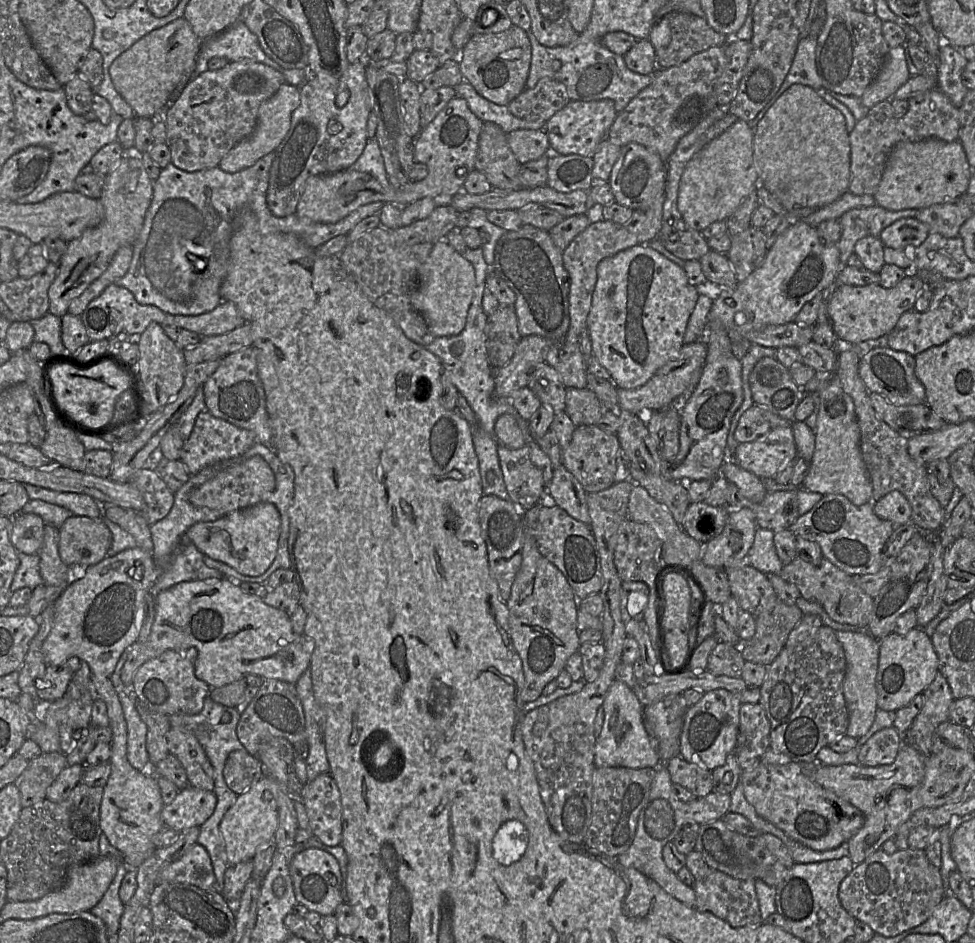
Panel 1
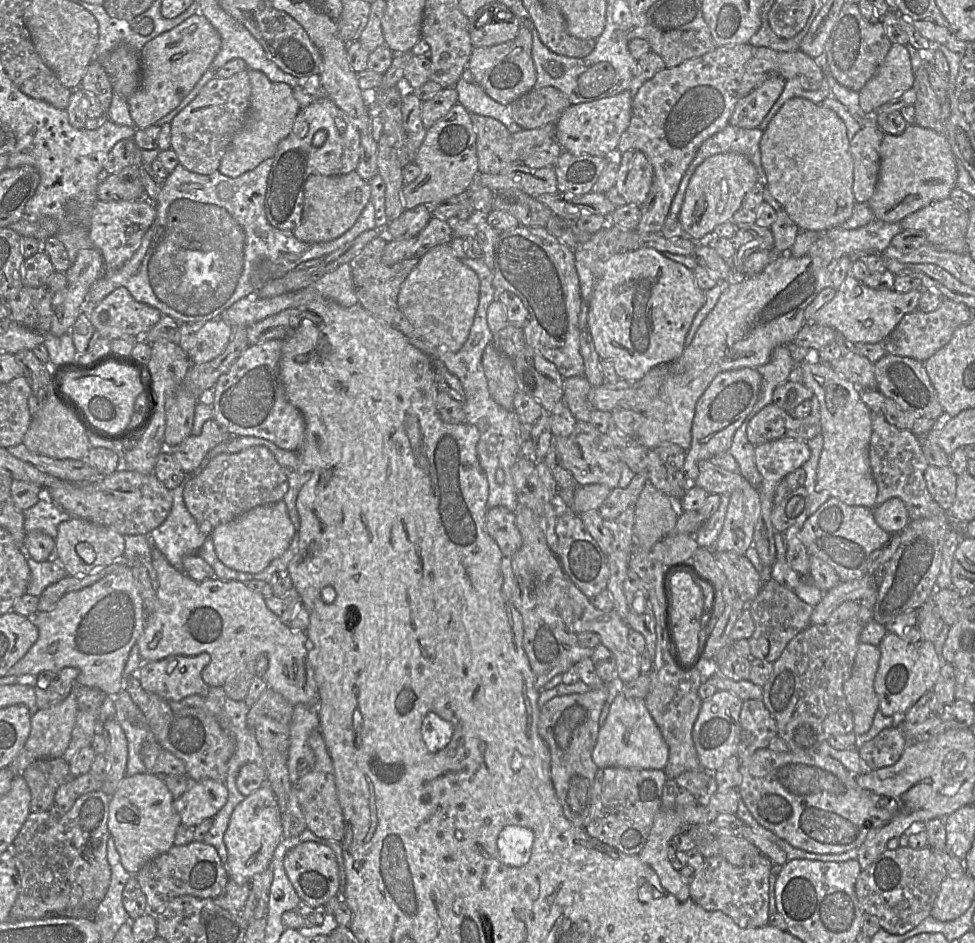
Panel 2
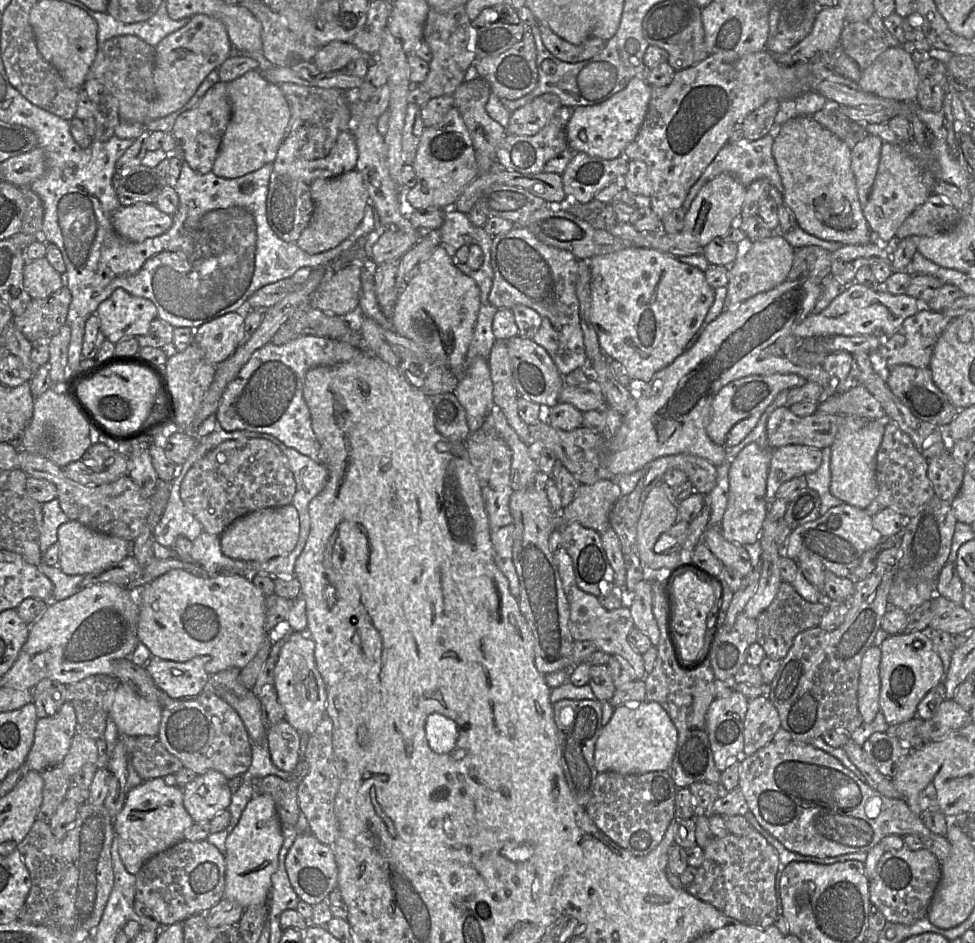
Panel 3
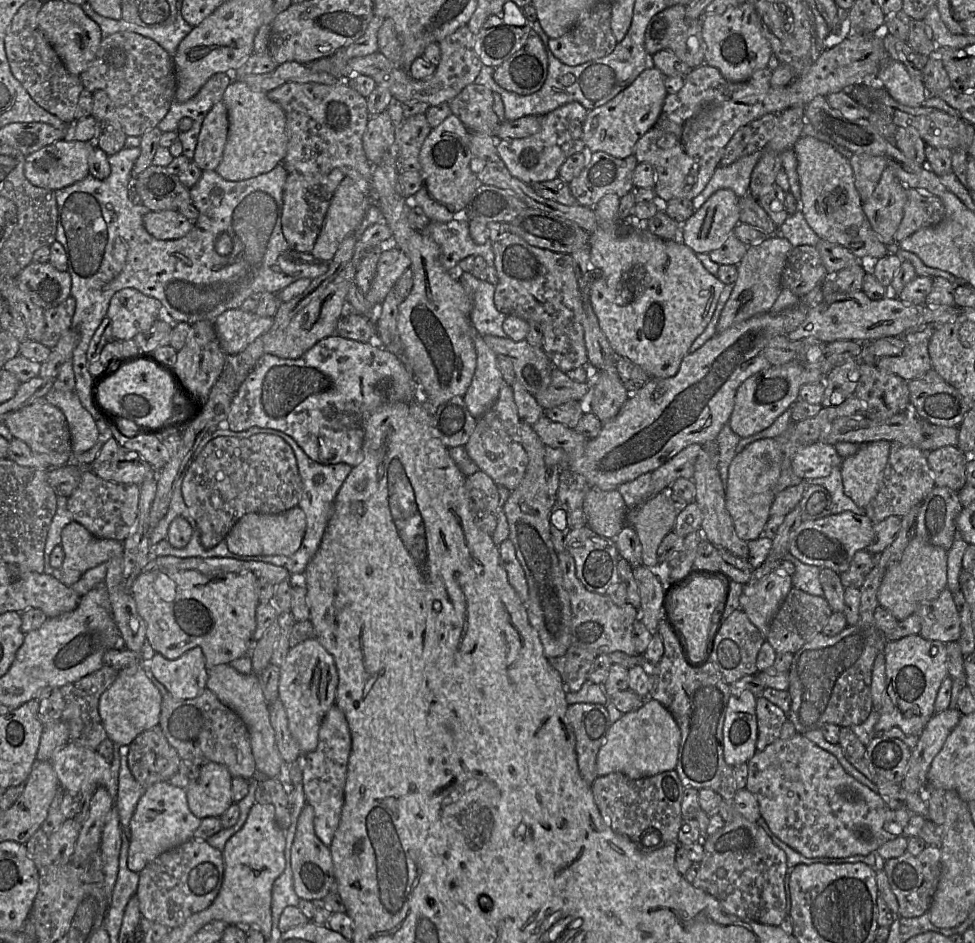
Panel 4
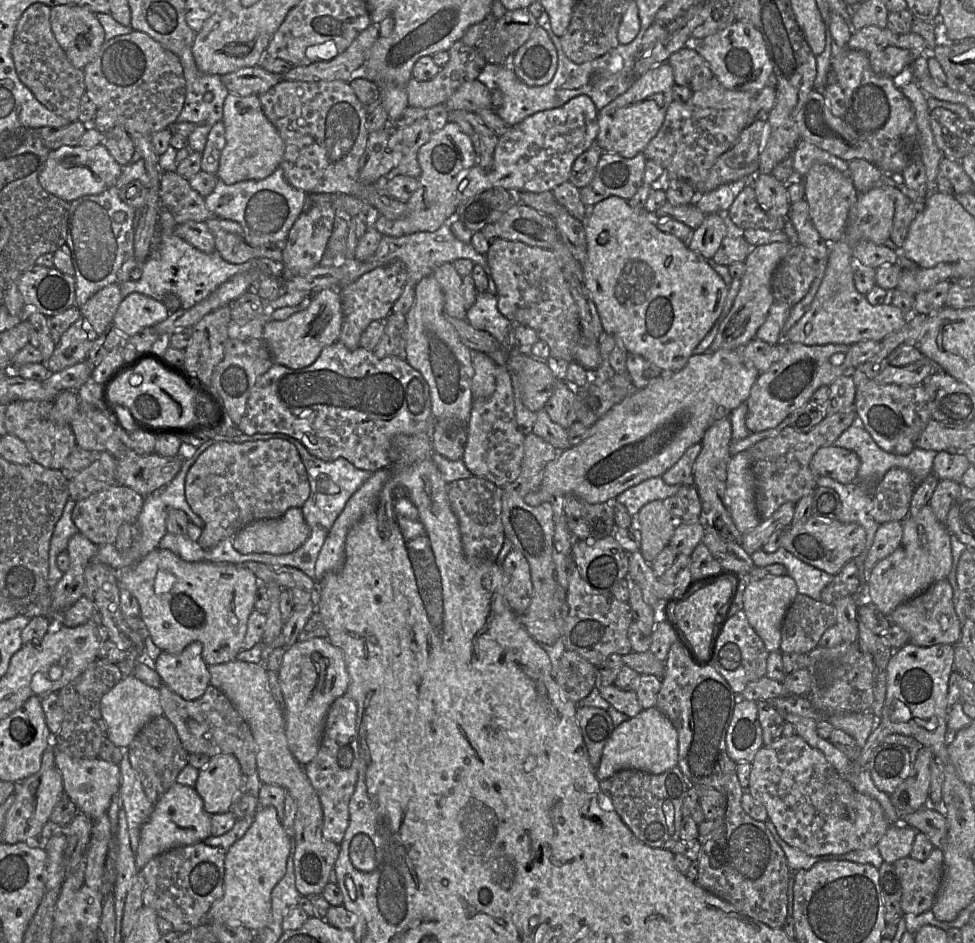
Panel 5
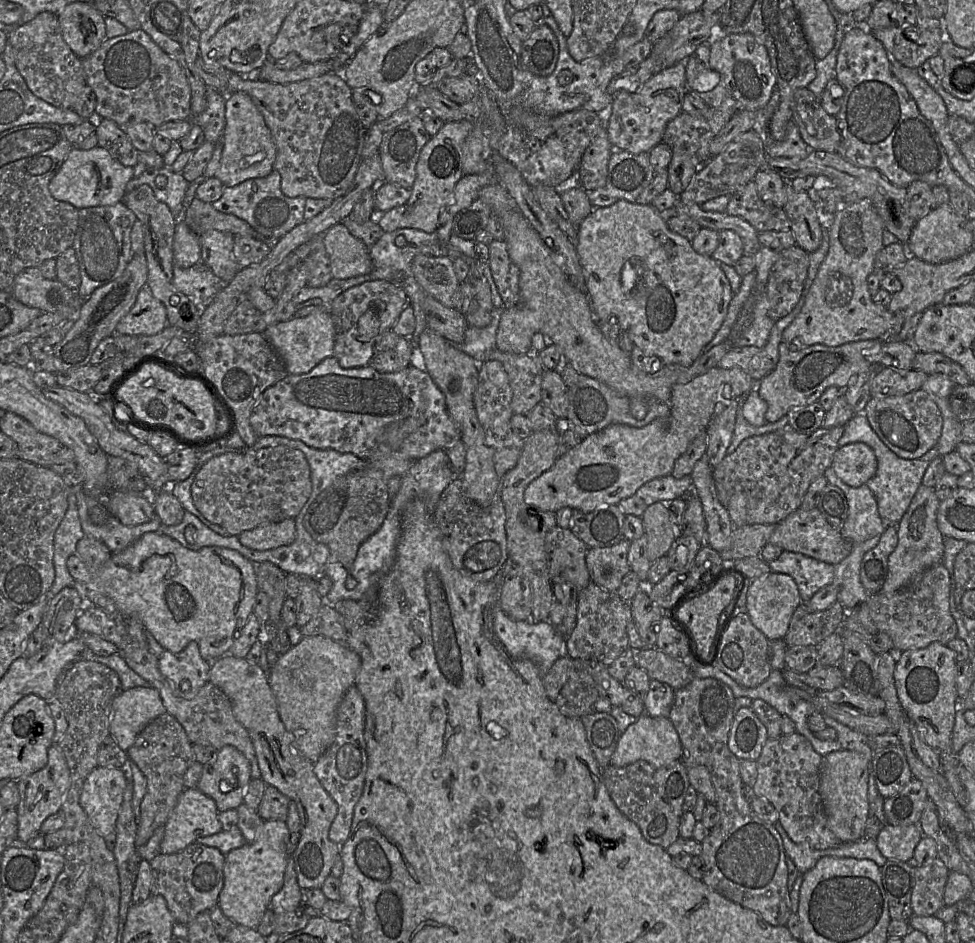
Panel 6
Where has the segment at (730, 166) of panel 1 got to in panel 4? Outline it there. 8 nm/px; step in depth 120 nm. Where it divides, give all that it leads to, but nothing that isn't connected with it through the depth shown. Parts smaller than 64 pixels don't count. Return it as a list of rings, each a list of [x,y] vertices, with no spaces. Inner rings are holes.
[[[720,189],[716,191],[682,224],[680,241],[685,243],[695,253],[709,254],[717,248],[727,236],[733,233],[734,228],[739,223],[739,199],[731,189]]]

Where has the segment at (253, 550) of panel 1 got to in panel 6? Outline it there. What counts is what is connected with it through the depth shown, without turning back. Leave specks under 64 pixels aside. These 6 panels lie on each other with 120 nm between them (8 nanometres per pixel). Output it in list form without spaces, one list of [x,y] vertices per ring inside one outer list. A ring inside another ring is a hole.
[[[294,518],[281,522],[261,524],[251,530],[242,532],[240,543],[252,550],[265,551],[291,544],[296,537]]]

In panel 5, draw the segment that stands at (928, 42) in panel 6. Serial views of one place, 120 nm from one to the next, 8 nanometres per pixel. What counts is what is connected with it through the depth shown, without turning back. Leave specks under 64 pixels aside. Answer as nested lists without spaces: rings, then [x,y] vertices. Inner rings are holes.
[[[864,26],[859,30],[853,31],[848,41],[848,47],[854,50],[863,50],[868,54],[872,69],[884,76],[895,77],[905,67],[911,67],[914,61],[922,54],[931,53],[923,37],[914,32],[898,34],[888,27],[881,28],[876,26]]]

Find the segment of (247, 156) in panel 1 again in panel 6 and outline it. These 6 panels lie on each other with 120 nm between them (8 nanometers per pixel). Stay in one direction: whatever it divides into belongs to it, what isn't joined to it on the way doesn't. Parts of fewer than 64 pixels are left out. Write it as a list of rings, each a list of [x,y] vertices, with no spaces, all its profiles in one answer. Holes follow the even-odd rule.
[[[238,92],[226,97],[222,156],[215,172],[224,186],[232,187],[252,178],[268,176],[274,169],[276,144],[262,114],[249,95]]]

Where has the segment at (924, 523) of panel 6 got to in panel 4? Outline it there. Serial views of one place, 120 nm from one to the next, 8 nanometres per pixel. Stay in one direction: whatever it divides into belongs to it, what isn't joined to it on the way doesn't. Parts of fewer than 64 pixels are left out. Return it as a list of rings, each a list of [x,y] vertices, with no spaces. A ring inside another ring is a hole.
[[[914,536],[899,561],[887,569],[879,587],[879,605],[901,621],[912,615],[918,607],[934,600],[947,587],[948,551]]]

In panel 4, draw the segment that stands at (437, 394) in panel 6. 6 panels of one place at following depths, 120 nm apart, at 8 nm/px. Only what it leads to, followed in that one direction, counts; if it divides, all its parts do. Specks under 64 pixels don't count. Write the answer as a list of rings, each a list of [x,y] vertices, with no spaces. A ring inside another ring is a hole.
[[[332,335],[318,341],[297,359],[283,359],[264,353],[240,385],[230,404],[226,425],[241,432],[250,427],[270,428],[293,438],[313,461],[357,466],[362,460],[364,421],[382,406],[420,401],[419,388],[401,358],[375,342],[361,343]]]

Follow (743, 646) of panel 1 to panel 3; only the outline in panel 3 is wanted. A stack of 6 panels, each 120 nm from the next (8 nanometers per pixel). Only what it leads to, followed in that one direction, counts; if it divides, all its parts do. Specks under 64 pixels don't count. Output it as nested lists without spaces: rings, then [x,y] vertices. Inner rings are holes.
[[[782,581],[772,603],[756,618],[757,641],[768,658],[782,660],[789,652],[795,637],[808,629],[819,626],[828,609],[828,602],[811,603],[802,598],[792,584]]]

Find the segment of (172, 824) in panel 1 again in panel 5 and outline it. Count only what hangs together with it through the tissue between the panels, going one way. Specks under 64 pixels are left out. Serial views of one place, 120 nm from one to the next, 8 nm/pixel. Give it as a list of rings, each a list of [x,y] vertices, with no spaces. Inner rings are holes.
[[[217,755],[211,757],[208,764],[199,771],[194,789],[201,797],[206,812],[210,815],[221,814],[231,812],[231,804],[236,794],[243,788],[244,781],[239,762],[233,755]]]

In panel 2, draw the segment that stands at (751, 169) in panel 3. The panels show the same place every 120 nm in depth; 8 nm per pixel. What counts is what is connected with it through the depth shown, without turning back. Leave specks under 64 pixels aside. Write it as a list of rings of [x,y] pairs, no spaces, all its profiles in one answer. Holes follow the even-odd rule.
[[[729,123],[723,130],[705,140],[699,147],[693,161],[685,172],[672,200],[668,216],[679,217],[685,191],[696,168],[708,157],[727,152],[746,156],[755,166],[758,182],[766,187],[766,175],[761,163],[760,141],[763,131],[759,128],[745,129]]]

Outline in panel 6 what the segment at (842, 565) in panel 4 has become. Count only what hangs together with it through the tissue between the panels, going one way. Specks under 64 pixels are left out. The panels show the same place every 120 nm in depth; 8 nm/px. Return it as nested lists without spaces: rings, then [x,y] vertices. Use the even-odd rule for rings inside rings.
[[[816,507],[808,511],[798,509],[788,515],[777,524],[768,542],[783,550],[802,554],[832,565],[837,565],[845,559],[852,549],[851,542],[843,538],[841,532],[829,524]]]

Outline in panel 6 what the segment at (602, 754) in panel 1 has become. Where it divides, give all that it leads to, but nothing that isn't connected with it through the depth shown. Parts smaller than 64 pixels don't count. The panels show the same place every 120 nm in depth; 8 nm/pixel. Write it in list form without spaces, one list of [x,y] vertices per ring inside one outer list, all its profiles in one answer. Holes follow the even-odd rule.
[[[640,716],[635,723],[620,735],[617,747],[610,759],[610,765],[623,767],[637,761],[645,761],[655,767],[665,767],[681,761],[682,746],[678,733],[668,717]]]

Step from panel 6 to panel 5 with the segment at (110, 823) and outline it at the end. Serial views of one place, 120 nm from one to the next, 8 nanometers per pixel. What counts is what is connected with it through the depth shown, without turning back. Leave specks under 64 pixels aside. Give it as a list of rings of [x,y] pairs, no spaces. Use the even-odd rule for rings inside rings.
[[[53,746],[55,765],[63,780],[65,795],[77,806],[78,810],[92,821],[106,814],[112,797],[120,789],[120,768],[117,764],[102,759],[74,758]]]

